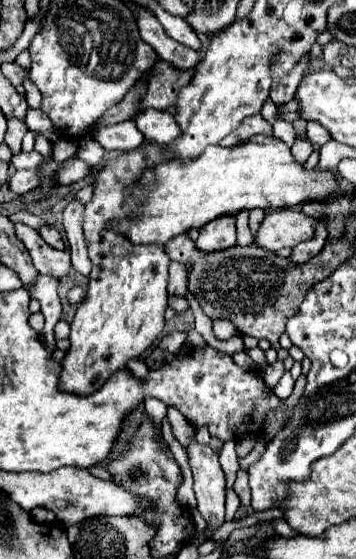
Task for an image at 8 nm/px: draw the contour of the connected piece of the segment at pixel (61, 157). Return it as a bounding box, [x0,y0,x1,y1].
[53,138,77,162]

